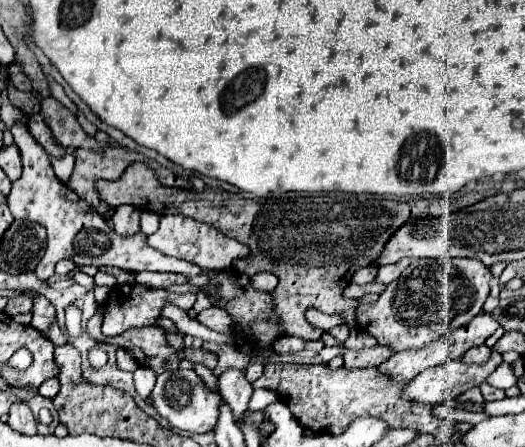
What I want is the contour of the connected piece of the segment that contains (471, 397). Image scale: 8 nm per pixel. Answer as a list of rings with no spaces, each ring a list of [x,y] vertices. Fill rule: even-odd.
[[[474,387],[474,389],[466,391],[466,393],[462,393],[462,395],[460,395],[456,401],[458,401],[460,405],[464,405],[464,403],[478,403],[478,405],[484,405],[484,403],[486,403],[478,387]]]

